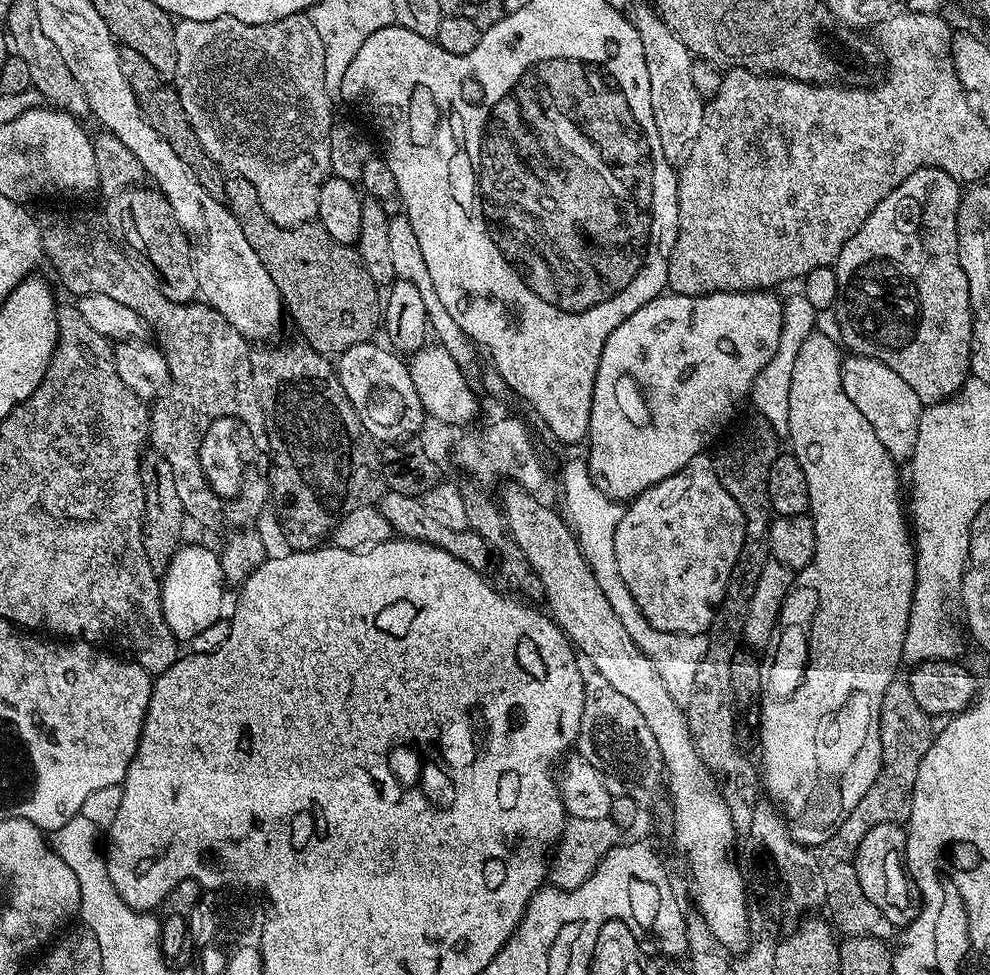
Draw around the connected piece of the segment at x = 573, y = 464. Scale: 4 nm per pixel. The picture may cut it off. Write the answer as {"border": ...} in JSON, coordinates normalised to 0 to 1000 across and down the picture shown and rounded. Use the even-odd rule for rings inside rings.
{"border":[[[589,471],[578,472],[570,480],[570,521],[569,528],[572,530],[577,543],[582,547],[582,555],[591,572],[594,573],[596,585],[608,601],[608,609],[612,609],[616,622],[620,622],[620,630],[632,642],[632,650],[640,654],[644,667],[661,679],[665,691],[669,691],[669,699],[673,708],[677,708],[677,714],[681,720],[688,724],[694,724],[697,714],[701,712],[701,691],[705,691],[707,676],[715,662],[710,651],[694,652],[684,648],[670,648],[653,636],[653,630],[644,626],[644,617],[640,617],[640,609],[628,597],[628,589],[624,589],[624,572],[620,568],[620,544],[624,535],[628,535],[631,518],[627,514],[619,513],[617,509],[608,507],[604,498],[600,498],[598,487],[594,484],[594,477]]]}

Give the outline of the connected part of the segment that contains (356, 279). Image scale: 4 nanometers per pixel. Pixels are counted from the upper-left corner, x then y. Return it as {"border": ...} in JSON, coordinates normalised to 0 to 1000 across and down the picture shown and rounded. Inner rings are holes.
{"border":[[[231,179],[226,189],[224,204],[230,214],[240,224],[240,232],[244,232],[244,240],[257,252],[261,265],[265,265],[265,273],[269,273],[269,281],[277,285],[277,293],[281,293],[283,306],[287,310],[290,323],[295,324],[301,339],[307,344],[306,352],[319,360],[322,365],[342,366],[359,353],[370,353],[386,332],[386,299],[380,290],[370,281],[370,273],[364,267],[364,259],[359,253],[341,248],[329,240],[322,228],[303,230],[299,234],[281,232],[265,215],[265,207],[261,203],[261,195],[248,187],[248,183]]]}

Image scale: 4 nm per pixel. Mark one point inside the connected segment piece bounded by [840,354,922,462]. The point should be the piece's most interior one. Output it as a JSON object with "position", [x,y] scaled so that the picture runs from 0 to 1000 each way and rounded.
{"position":[895,412]}

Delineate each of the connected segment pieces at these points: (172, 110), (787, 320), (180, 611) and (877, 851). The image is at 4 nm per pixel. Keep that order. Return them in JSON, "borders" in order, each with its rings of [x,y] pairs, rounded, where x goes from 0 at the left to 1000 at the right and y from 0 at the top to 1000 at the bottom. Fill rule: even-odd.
{"borders":[[[[122,48],[121,63],[123,72],[131,84],[131,92],[135,92],[137,104],[146,123],[152,125],[152,129],[156,129],[156,133],[160,133],[164,143],[172,146],[172,154],[176,154],[176,158],[180,158],[180,162],[188,166],[193,176],[205,178],[209,172],[213,173],[215,167],[212,158],[206,153],[204,146],[200,146],[200,137],[196,137],[192,129],[192,121],[188,121],[188,113],[184,113],[184,105],[180,101],[177,89],[163,74],[156,72],[156,68],[152,68],[152,64],[147,64],[147,59],[139,55],[139,51]]],[[[804,302],[797,308],[791,309],[792,329],[790,330],[790,343],[786,351],[786,359],[778,371],[766,384],[758,403],[758,414],[763,422],[783,441],[785,447],[792,449],[796,446],[796,430],[798,429],[798,388],[802,388],[802,367],[806,367],[806,359],[810,359],[810,351],[825,335],[826,321],[822,314],[810,302]]],[[[187,558],[174,568],[170,582],[162,595],[162,616],[168,642],[178,652],[179,657],[191,658],[204,646],[211,645],[227,631],[226,628],[226,586],[222,571],[207,559]]],[[[891,843],[883,851],[875,851],[871,868],[867,868],[865,891],[871,913],[903,950],[916,950],[924,946],[931,930],[929,912],[921,904],[913,881],[913,869],[917,863],[916,852],[908,845]]]]}

